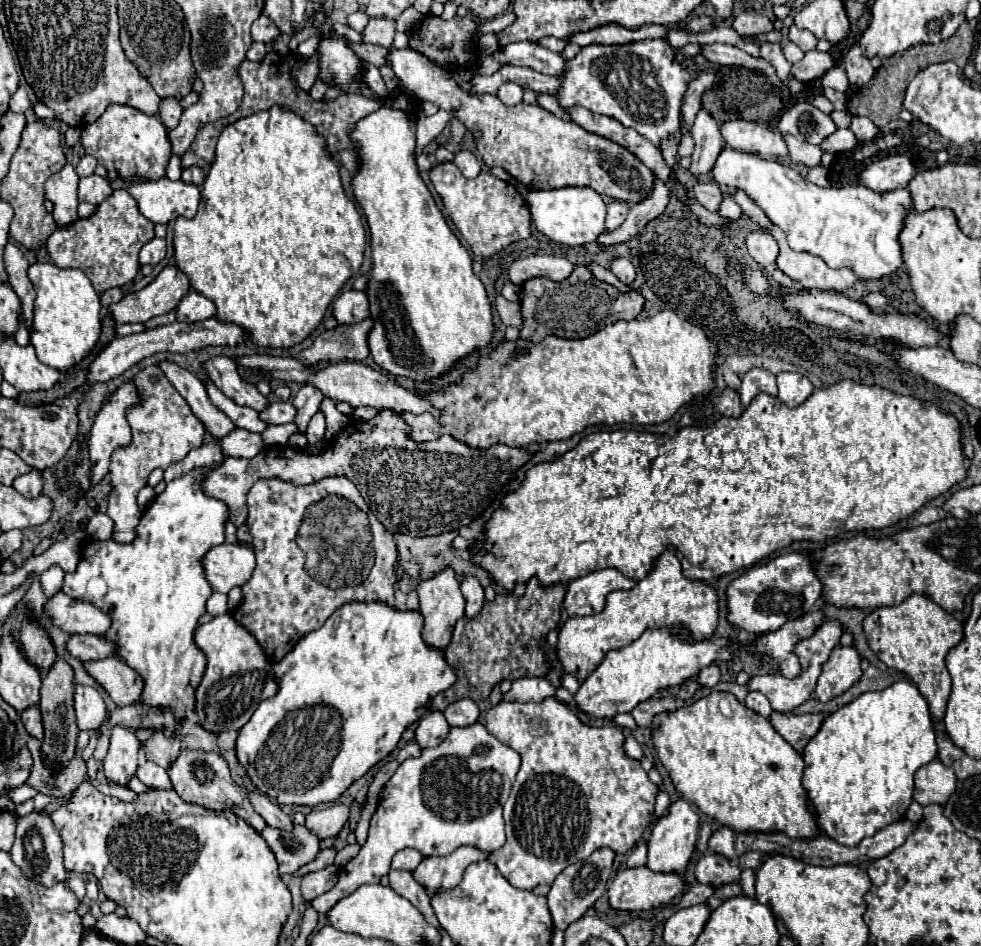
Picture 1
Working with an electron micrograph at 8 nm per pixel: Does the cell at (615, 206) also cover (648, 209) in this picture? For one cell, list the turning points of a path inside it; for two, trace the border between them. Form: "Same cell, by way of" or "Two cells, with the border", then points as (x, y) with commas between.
Two cells, with the border (606, 231), (615, 230), (615, 228), (619, 228), (619, 226), (621, 226), (621, 224), (625, 222), (627, 214), (629, 213), (630, 205)

